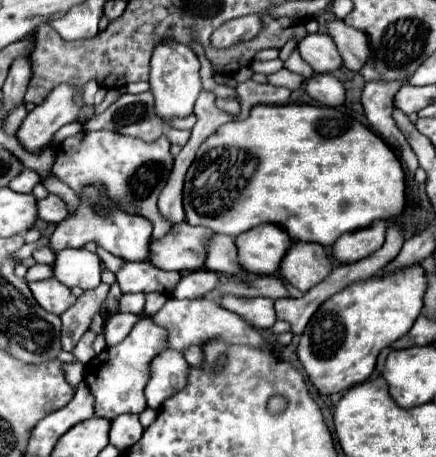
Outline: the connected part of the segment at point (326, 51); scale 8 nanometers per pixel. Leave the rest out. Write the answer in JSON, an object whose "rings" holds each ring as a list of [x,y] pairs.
{"rings":[[[313,33],[307,35],[303,41],[299,41],[297,47],[303,61],[307,61],[315,73],[333,73],[343,67],[341,55],[333,43],[333,39],[325,33]]]}

